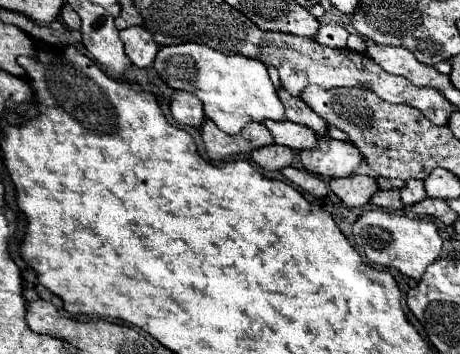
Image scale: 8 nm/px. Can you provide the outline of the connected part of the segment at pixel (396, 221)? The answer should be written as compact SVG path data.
M370 210L364 212L354 228L354 242L360 250L364 250L366 258L372 264L380 264L380 266L392 266L398 272L402 272L404 276L410 276L414 280L420 280L424 274L424 268L430 266L432 262L436 262L442 254L442 236L436 228L436 224L432 220L424 220L424 218L412 218L406 214L398 214L398 212L386 212L386 210Z

